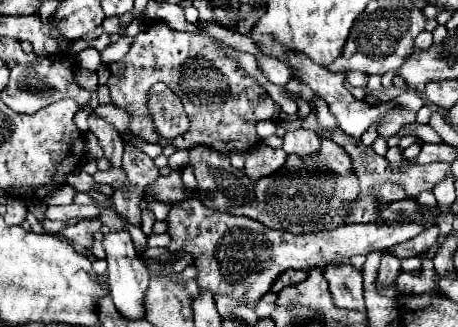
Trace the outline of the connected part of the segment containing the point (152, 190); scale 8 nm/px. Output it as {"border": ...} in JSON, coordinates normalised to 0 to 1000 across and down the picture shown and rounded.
{"border":[[[378,520],[369,538],[347,538],[325,575],[321,593],[343,599],[352,618],[395,618],[400,606],[417,606],[417,593],[408,593],[408,581],[400,581],[400,550],[395,550],[395,526]]]}

